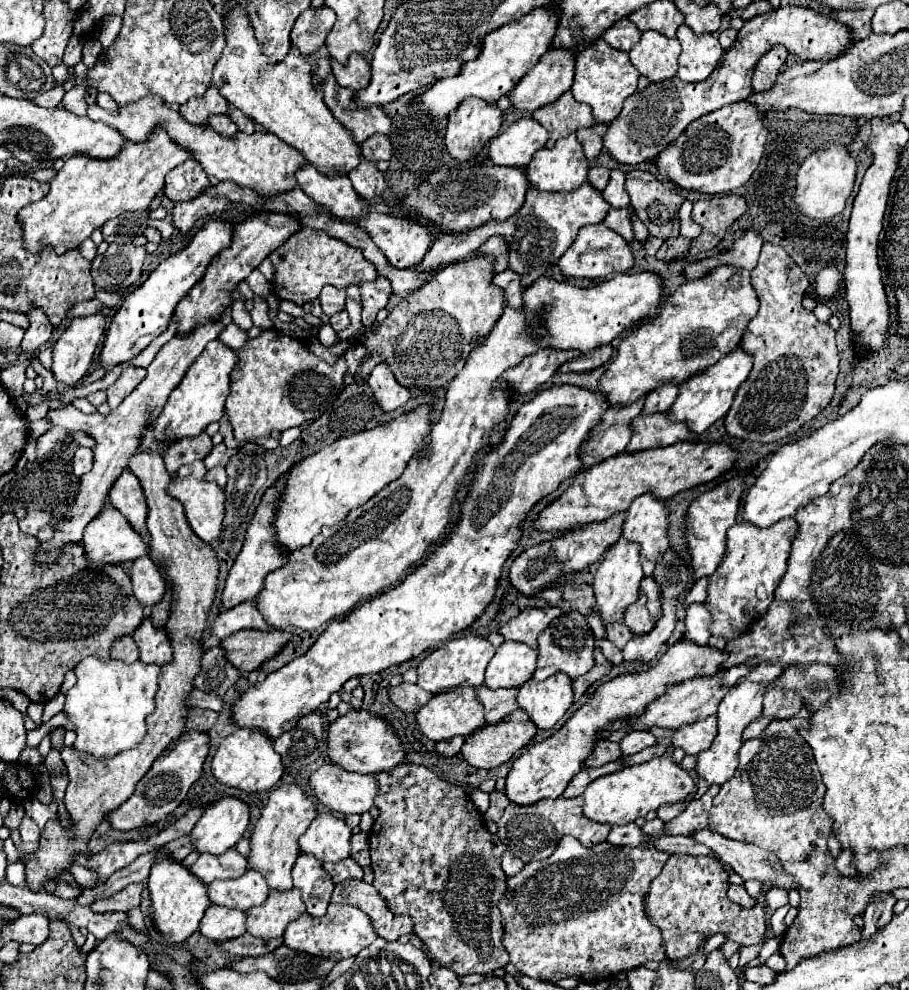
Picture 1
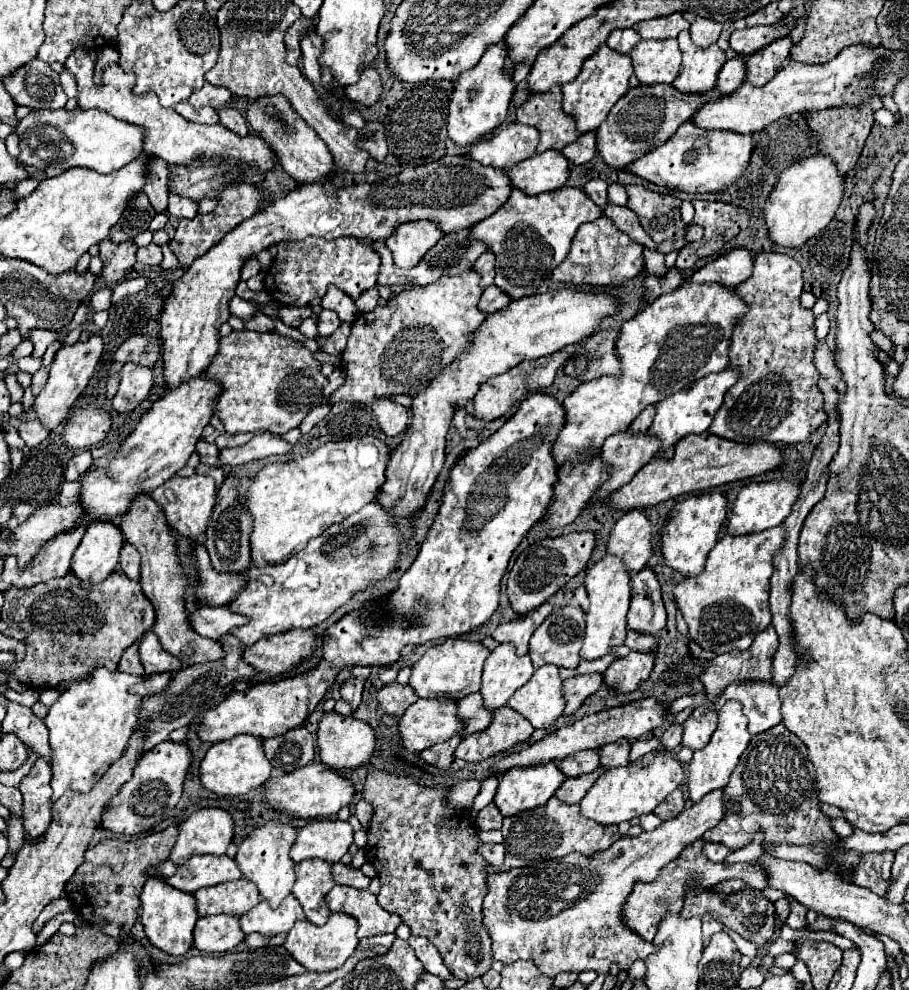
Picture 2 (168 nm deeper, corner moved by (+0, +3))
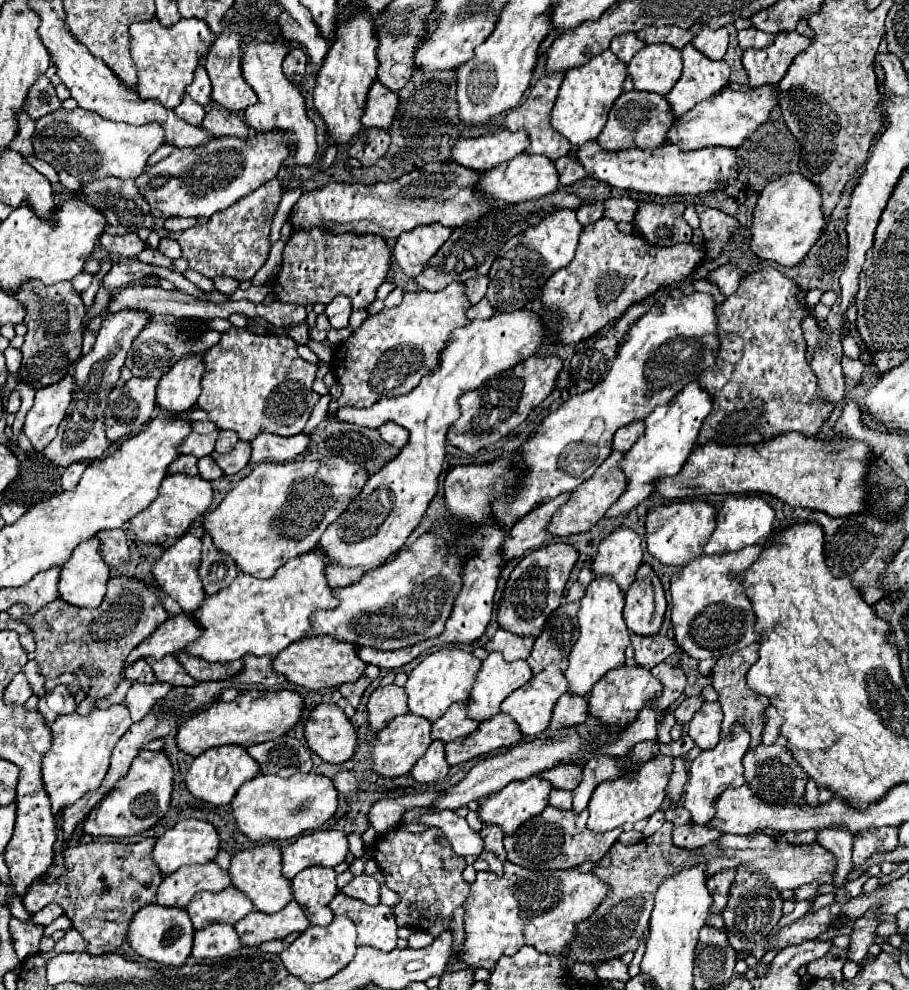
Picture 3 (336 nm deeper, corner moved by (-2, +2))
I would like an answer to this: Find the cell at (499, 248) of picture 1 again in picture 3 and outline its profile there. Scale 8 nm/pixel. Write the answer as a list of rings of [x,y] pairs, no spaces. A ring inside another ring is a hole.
[[[480,275],[480,277],[474,277],[466,283],[466,295],[470,297],[472,305],[478,303],[484,295],[486,295],[486,289],[488,289],[488,275]]]

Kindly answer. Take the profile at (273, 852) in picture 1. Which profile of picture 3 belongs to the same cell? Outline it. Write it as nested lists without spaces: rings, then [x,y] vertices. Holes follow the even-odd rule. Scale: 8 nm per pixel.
[[[266,843],[266,845],[256,845],[252,849],[244,849],[244,851],[238,851],[234,857],[232,857],[232,863],[230,863],[230,869],[228,869],[230,877],[232,877],[232,885],[240,891],[244,891],[254,907],[258,911],[264,911],[264,913],[276,913],[278,909],[284,909],[290,901],[292,901],[292,885],[290,885],[290,879],[286,879],[282,875],[282,853],[278,847]]]

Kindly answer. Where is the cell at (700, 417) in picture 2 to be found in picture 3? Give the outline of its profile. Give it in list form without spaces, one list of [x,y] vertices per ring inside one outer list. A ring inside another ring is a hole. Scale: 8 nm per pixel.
[[[698,381],[688,383],[670,403],[656,407],[644,419],[644,423],[646,423],[644,435],[626,453],[626,461],[622,461],[622,469],[628,477],[628,489],[622,495],[622,499],[618,499],[618,503],[614,503],[610,507],[610,513],[606,513],[606,517],[616,517],[620,513],[628,513],[632,507],[636,507],[640,501],[644,501],[652,493],[652,485],[650,485],[652,481],[676,475],[682,469],[684,461],[688,459],[690,451],[696,445],[698,431],[700,431],[704,419],[714,409],[712,395],[698,385],[700,385]]]

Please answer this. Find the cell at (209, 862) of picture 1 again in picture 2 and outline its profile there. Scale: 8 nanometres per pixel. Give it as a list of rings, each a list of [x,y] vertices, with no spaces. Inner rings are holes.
[[[192,856],[182,866],[176,868],[176,874],[170,876],[166,882],[176,890],[194,894],[200,888],[216,886],[222,882],[242,878],[236,862],[224,856]]]

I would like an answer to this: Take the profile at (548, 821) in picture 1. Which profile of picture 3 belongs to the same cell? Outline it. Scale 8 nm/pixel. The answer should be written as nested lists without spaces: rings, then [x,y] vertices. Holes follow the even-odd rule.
[[[548,805],[540,815],[526,821],[514,835],[504,837],[508,861],[530,869],[566,869],[566,867],[576,867],[584,861],[600,861],[614,845],[622,829],[594,833],[586,827],[586,819],[588,819],[588,811],[574,813],[572,809],[562,811],[558,807]]]

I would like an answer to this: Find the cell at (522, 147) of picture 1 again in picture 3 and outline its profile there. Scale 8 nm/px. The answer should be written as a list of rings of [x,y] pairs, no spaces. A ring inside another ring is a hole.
[[[498,131],[476,139],[460,139],[452,151],[452,161],[474,171],[488,171],[524,153],[528,145],[530,137],[526,131]]]

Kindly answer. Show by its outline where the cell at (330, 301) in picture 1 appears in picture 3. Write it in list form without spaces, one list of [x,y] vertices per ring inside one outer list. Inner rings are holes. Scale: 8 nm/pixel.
[[[338,295],[334,297],[328,305],[326,305],[326,311],[324,311],[332,323],[334,329],[342,329],[342,327],[348,327],[348,317],[352,313],[352,305],[350,305],[350,299],[346,299],[344,295]]]

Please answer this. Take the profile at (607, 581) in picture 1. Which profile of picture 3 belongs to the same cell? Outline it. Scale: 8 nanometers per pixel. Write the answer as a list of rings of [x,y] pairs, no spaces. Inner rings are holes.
[[[600,575],[596,577],[588,589],[586,595],[580,601],[578,611],[578,625],[580,625],[580,639],[576,641],[570,659],[568,669],[564,671],[564,677],[568,681],[568,689],[578,695],[588,695],[592,691],[592,685],[610,669],[622,667],[626,657],[624,649],[630,645],[630,631],[622,617],[624,609],[624,591],[614,583],[614,579]]]

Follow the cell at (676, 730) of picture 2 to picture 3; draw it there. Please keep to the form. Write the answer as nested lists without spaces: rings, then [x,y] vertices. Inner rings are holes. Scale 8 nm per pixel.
[[[690,697],[690,699],[682,701],[680,707],[674,711],[674,715],[676,715],[676,723],[682,725],[682,727],[688,727],[688,723],[692,721],[692,715],[694,715],[700,707],[702,707],[700,697]]]

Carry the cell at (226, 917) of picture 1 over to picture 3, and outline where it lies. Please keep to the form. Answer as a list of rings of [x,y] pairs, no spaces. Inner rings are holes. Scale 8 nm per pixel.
[[[212,923],[194,933],[192,955],[196,959],[222,959],[236,949],[240,949],[240,939],[232,925]]]

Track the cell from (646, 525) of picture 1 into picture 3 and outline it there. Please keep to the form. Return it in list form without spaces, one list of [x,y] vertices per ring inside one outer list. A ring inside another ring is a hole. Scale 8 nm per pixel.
[[[618,527],[600,543],[592,569],[596,575],[610,575],[626,591],[642,565],[642,553],[640,535],[630,527]]]

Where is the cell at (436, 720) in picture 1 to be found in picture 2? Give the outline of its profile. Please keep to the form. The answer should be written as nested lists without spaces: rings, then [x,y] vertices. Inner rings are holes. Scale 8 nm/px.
[[[448,698],[418,700],[398,720],[400,746],[418,754],[438,742],[460,734],[462,722],[456,718],[456,702]]]

